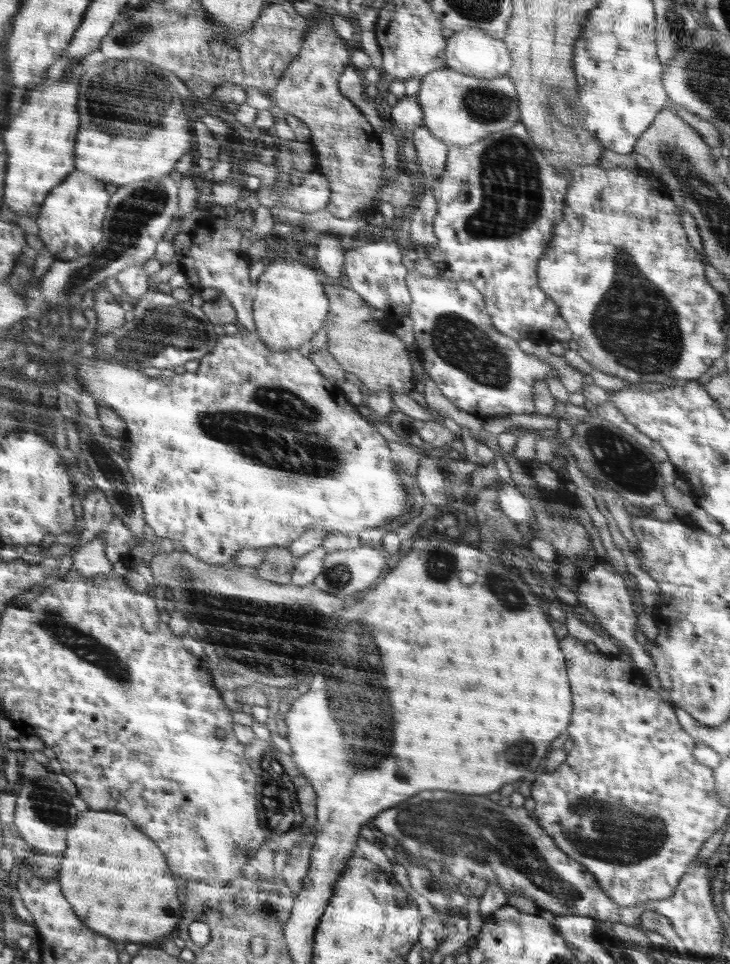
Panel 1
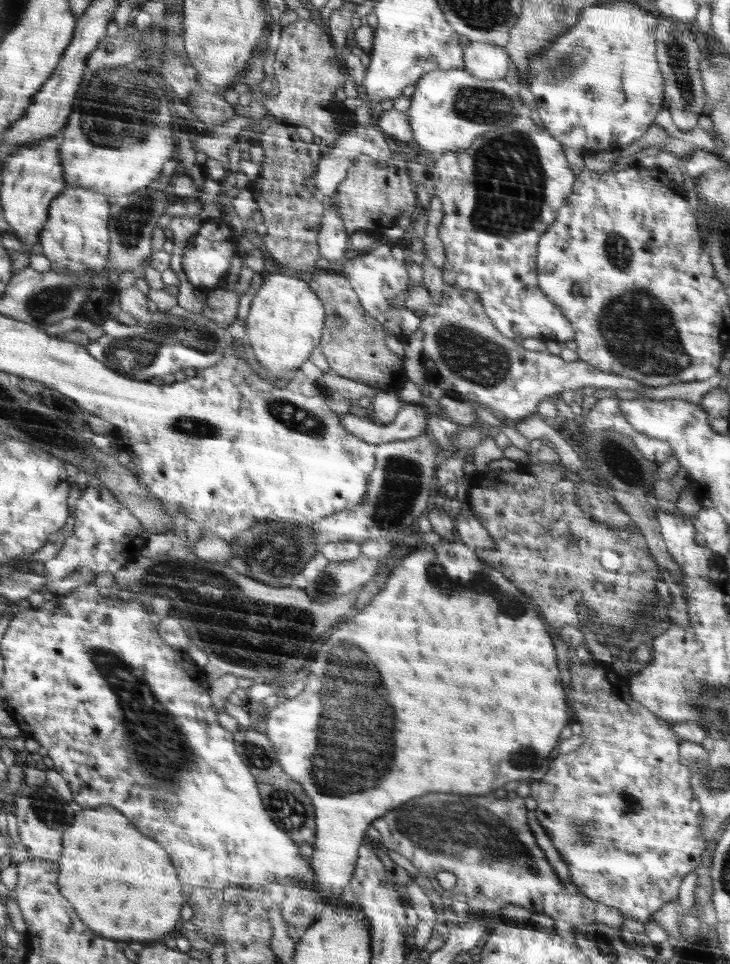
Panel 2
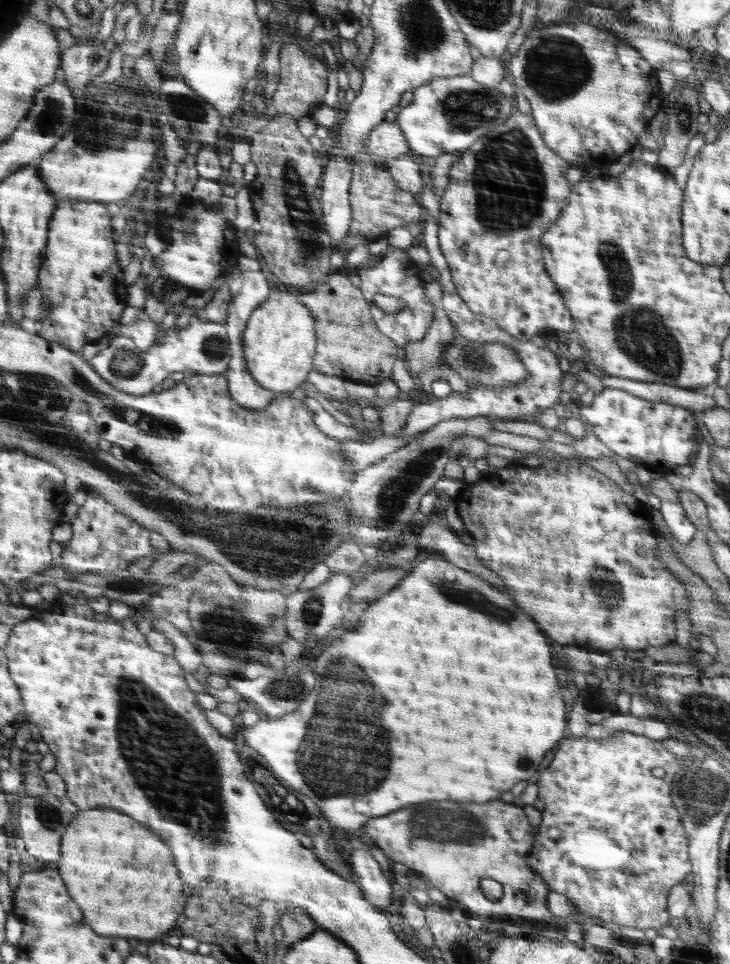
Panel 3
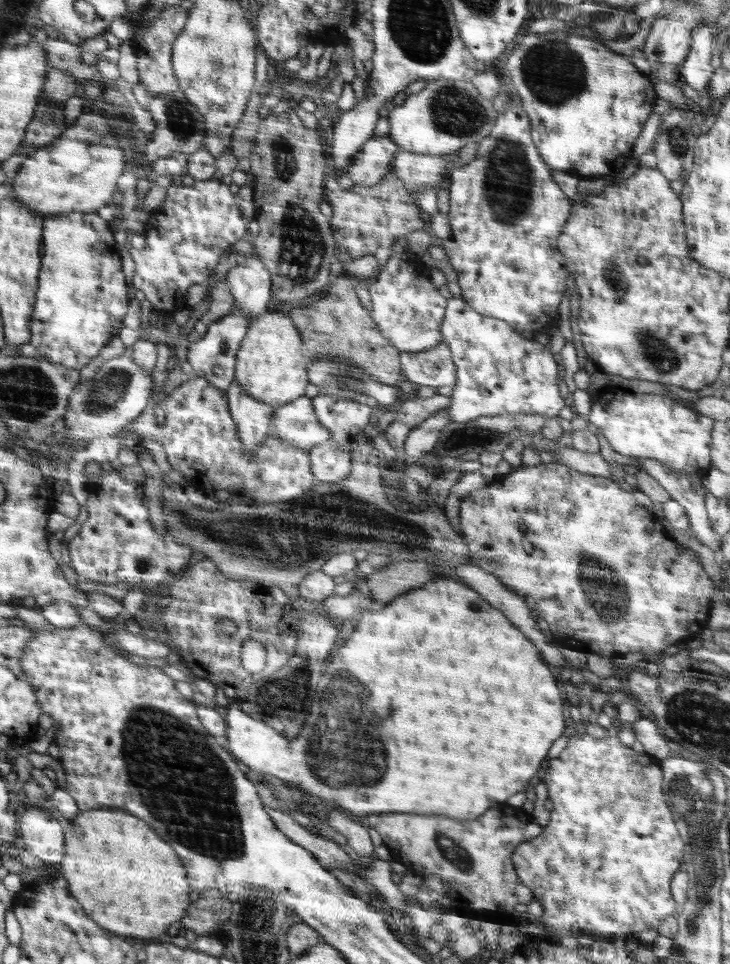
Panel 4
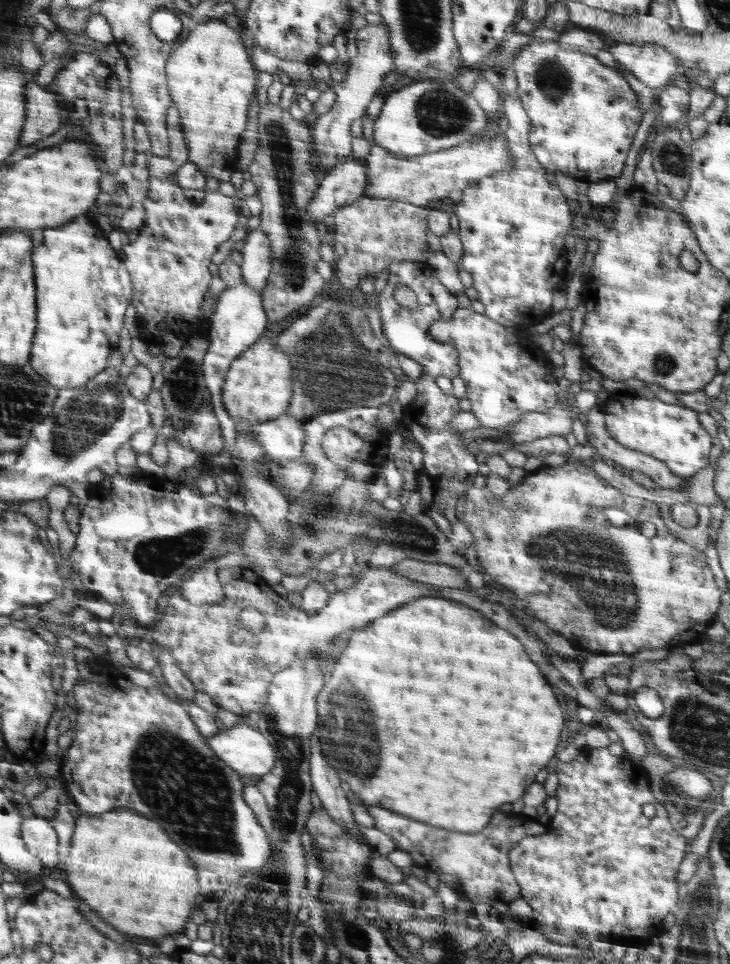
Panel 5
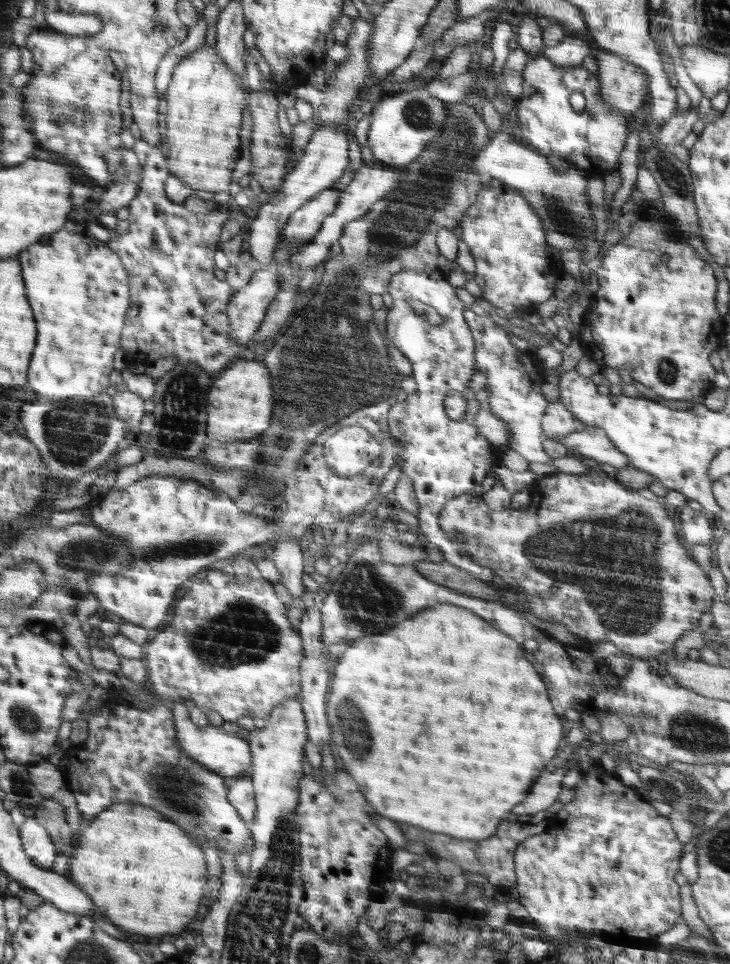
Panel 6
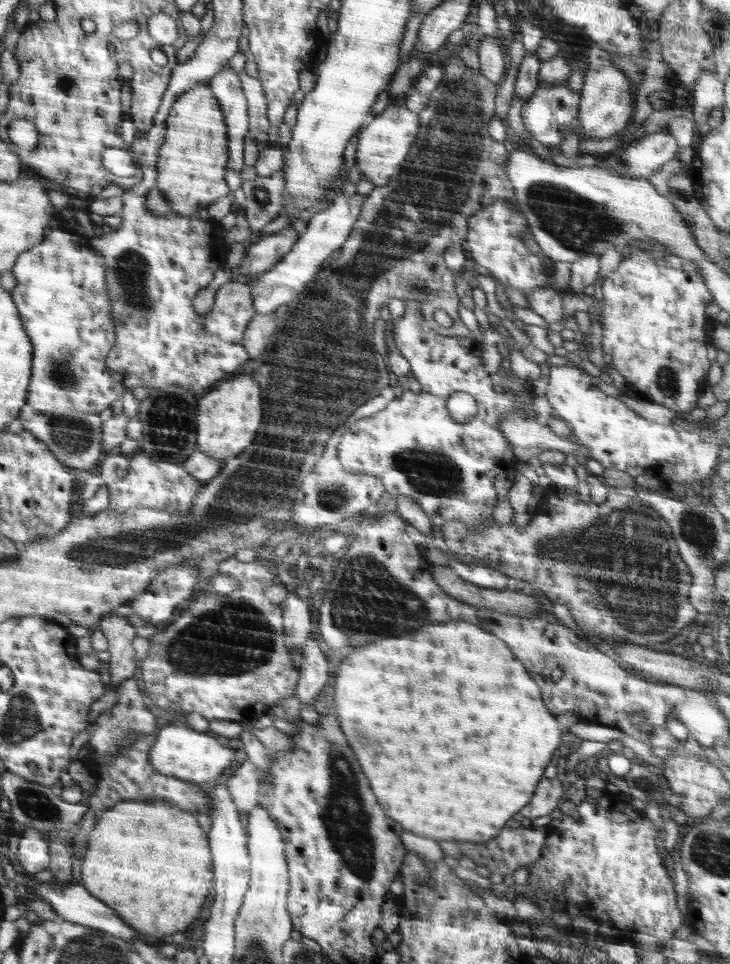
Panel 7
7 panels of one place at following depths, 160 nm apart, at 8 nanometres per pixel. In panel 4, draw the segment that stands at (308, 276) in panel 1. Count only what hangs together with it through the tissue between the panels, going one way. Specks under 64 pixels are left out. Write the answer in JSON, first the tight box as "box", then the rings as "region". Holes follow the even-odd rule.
{"box":[235,310,309,408],"region":[[[270,310],[252,320],[245,339],[237,353],[235,381],[252,398],[280,408],[305,394],[309,385],[309,358],[305,352],[302,334],[293,318],[282,310]]]}

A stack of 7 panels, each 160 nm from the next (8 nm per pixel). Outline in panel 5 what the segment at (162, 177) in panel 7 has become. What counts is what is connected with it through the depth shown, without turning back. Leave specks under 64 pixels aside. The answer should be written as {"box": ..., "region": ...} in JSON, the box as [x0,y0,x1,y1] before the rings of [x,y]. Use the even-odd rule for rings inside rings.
{"box":[165,18,256,182],"region":[[[211,18],[191,29],[184,42],[177,46],[168,57],[165,73],[168,82],[168,93],[171,104],[178,109],[183,137],[188,149],[187,160],[193,162],[198,170],[205,172],[205,176],[212,176],[219,182],[230,181],[230,174],[236,171],[238,155],[236,148],[240,142],[240,134],[246,128],[246,112],[250,100],[256,92],[256,67],[250,62],[250,56],[240,42],[236,30],[222,24],[222,18]]]}

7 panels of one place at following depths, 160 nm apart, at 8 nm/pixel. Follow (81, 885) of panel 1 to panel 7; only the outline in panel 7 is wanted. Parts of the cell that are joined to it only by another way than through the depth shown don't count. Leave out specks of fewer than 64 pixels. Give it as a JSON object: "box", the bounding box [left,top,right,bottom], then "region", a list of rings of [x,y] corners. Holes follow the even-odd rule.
{"box":[82,801,212,936],"region":[[[123,801],[112,807],[90,830],[90,844],[82,862],[82,884],[90,894],[98,894],[102,902],[110,902],[130,926],[150,936],[164,936],[182,932],[192,924],[212,888],[212,860],[206,832],[188,811],[180,810],[168,802]]]}

